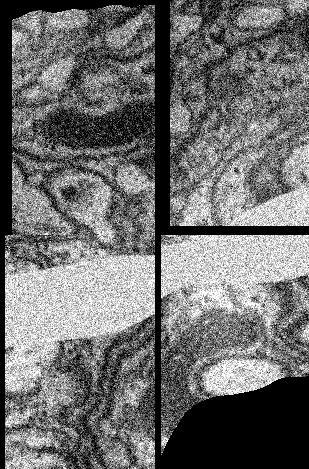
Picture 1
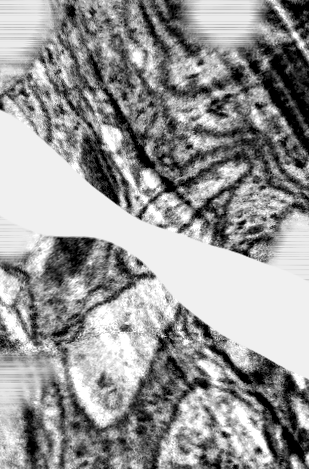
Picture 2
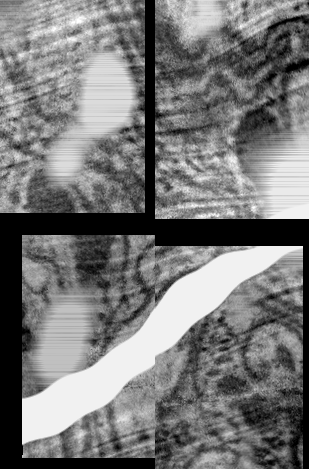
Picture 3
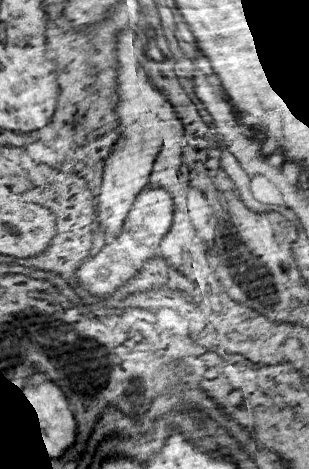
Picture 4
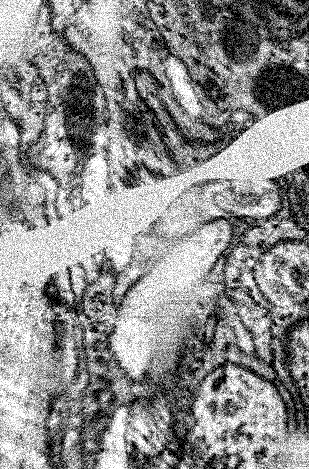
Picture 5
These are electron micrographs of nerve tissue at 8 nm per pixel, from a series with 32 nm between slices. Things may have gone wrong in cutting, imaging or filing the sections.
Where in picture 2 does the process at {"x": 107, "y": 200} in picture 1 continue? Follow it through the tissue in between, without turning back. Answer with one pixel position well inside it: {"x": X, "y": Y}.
{"x": 168, "y": 213}

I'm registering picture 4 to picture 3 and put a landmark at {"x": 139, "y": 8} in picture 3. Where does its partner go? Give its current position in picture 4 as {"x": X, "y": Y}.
{"x": 218, "y": 437}

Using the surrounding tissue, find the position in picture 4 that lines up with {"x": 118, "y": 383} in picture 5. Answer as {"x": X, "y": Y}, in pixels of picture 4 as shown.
{"x": 149, "y": 72}

